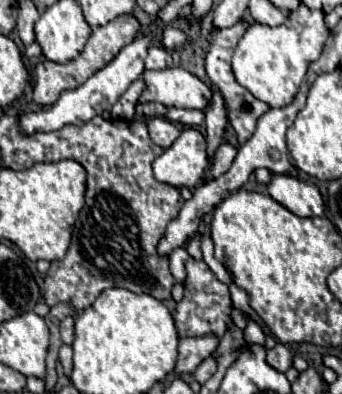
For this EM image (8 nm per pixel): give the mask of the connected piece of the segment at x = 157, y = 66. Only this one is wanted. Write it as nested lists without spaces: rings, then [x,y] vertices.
[[[163,46],[149,48],[149,54],[145,58],[145,70],[163,70],[163,68],[171,68],[171,66],[173,66],[171,54]]]

